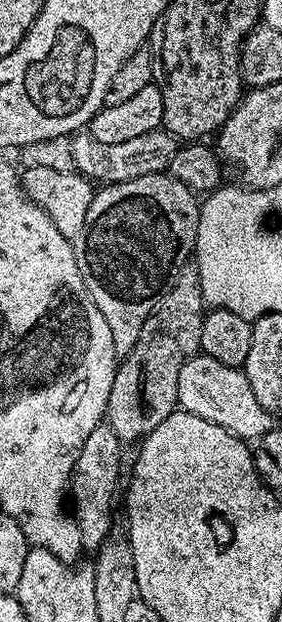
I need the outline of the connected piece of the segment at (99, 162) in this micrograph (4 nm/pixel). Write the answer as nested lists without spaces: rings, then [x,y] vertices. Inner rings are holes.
[[[165,129],[140,133],[140,137],[119,141],[116,145],[104,145],[104,141],[96,141],[96,137],[89,133],[75,134],[69,143],[70,159],[74,162],[71,163],[73,170],[98,185],[123,183],[136,177],[159,174],[169,168],[170,159],[178,152],[180,146],[179,140]]]

